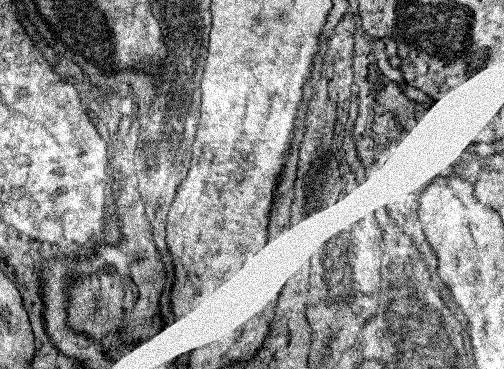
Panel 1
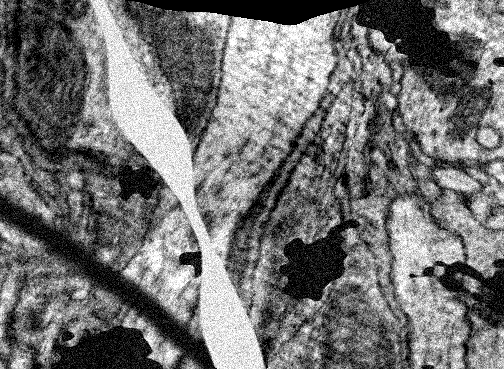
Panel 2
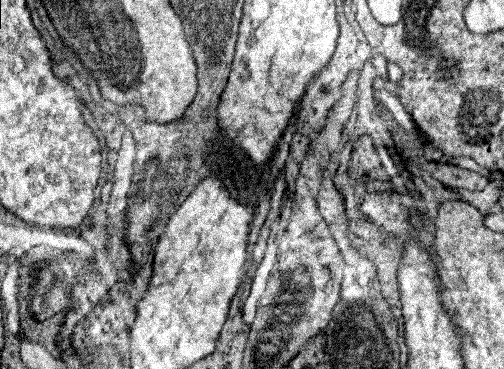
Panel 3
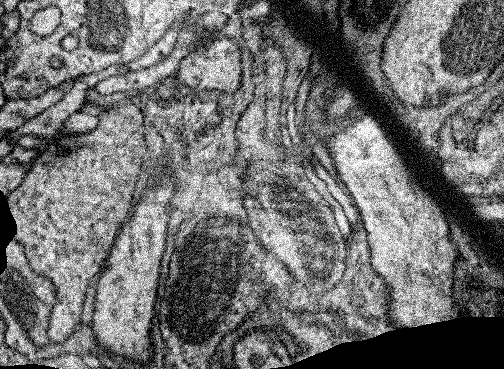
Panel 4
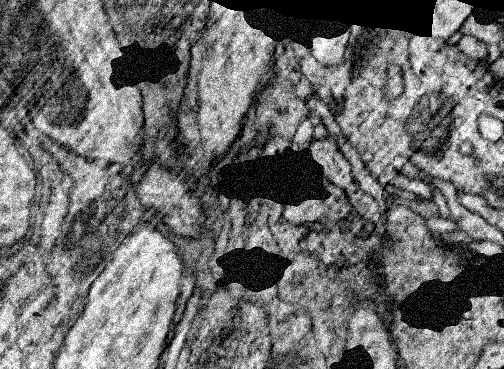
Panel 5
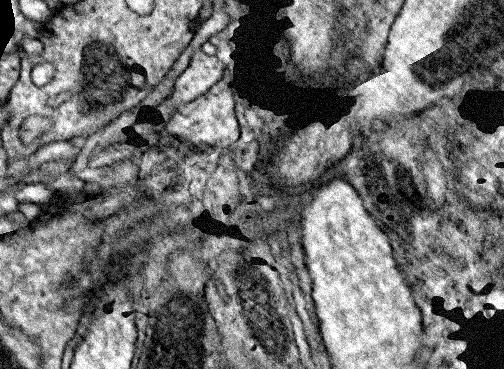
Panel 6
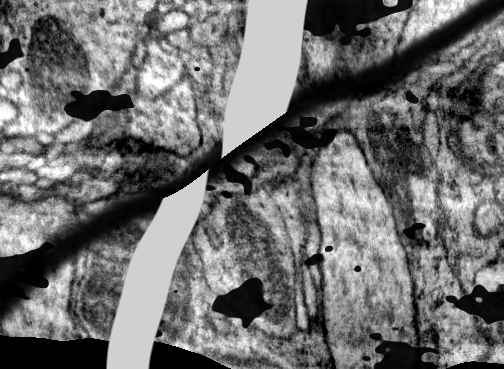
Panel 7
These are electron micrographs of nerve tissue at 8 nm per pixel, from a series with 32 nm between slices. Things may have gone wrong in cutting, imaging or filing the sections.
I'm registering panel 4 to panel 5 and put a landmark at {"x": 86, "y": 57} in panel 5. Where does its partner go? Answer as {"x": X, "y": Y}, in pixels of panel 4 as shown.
{"x": 452, "y": 2}

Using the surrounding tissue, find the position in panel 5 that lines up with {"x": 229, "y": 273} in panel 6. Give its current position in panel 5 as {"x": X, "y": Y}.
{"x": 246, "y": 333}

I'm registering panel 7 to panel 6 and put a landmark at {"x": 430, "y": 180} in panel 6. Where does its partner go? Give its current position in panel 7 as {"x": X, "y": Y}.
{"x": 424, "y": 131}

